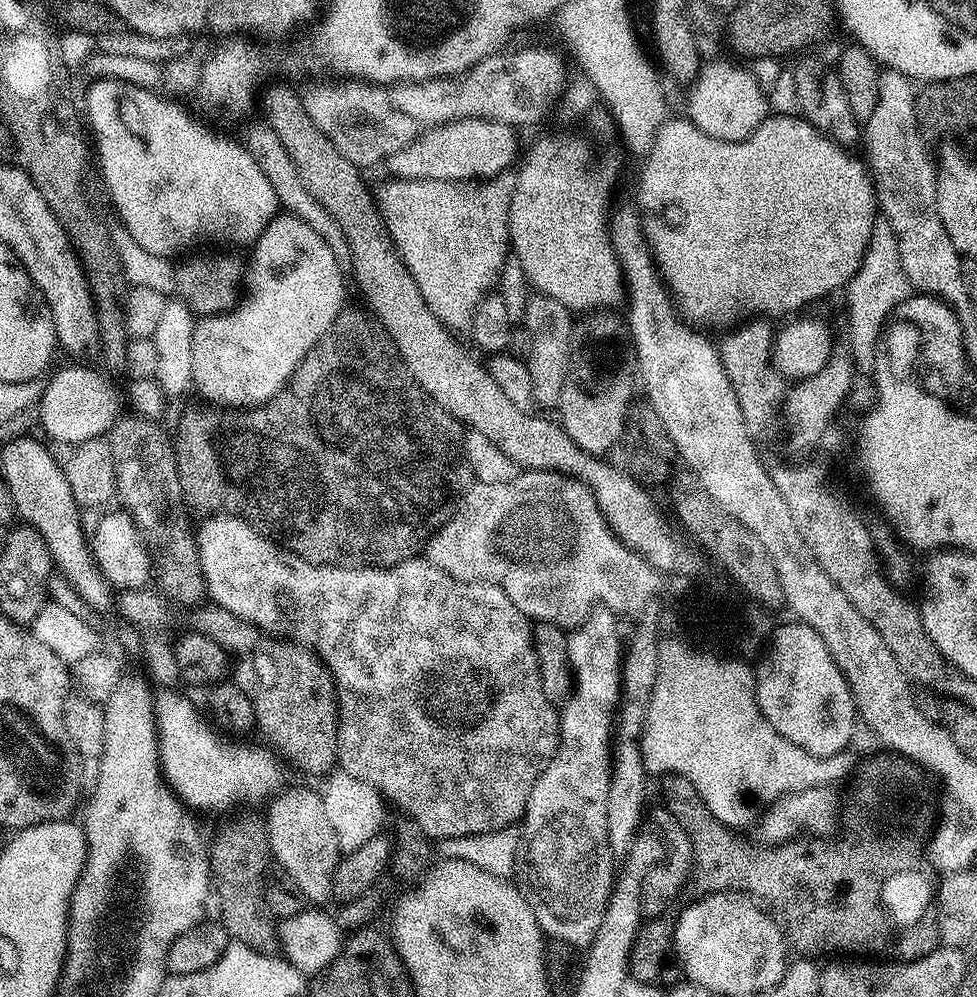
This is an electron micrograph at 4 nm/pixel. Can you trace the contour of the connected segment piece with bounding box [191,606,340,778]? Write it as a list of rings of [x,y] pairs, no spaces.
[[[204,607],[193,611],[197,612],[192,616],[191,627],[228,653],[232,663],[231,679],[238,690],[250,698],[256,728],[265,736],[267,747],[298,771],[308,776],[327,777],[338,764],[336,731],[340,721],[336,683],[332,681],[328,667],[305,645],[267,635],[249,620],[230,614],[225,608]]]

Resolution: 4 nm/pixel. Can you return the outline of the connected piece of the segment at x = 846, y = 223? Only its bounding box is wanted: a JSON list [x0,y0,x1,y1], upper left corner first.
[635,114,878,330]

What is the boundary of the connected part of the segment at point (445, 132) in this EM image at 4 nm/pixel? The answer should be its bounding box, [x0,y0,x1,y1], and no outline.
[386,120,517,180]

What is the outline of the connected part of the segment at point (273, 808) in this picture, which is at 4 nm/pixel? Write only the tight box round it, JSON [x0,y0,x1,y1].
[266,786,342,906]

